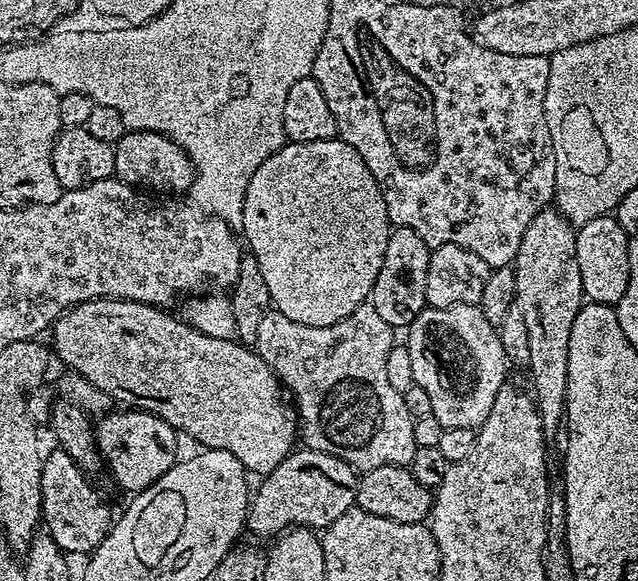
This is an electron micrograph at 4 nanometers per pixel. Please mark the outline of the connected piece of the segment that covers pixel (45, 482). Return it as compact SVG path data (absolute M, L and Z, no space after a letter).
M60 447L44 456L40 471L41 515L48 532L61 551L67 555L82 553L87 555L96 549L113 522L113 514L98 491L88 482L82 472L66 452Z

